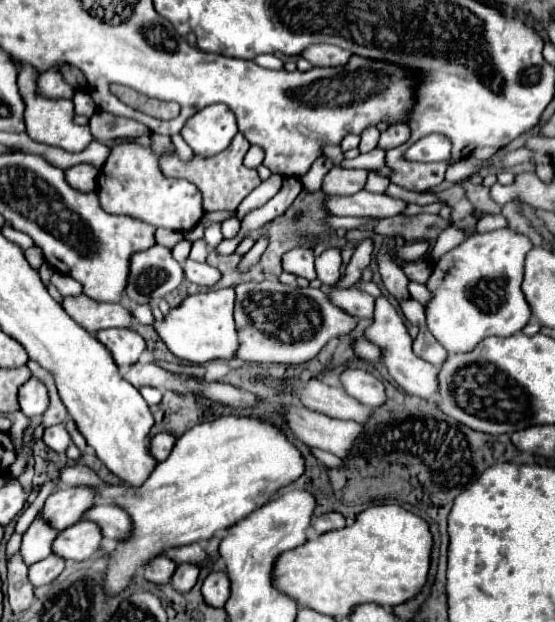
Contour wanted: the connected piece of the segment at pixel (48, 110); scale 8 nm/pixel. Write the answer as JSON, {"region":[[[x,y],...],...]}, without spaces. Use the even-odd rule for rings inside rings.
{"region":[[[23,62],[21,70],[19,70],[17,86],[19,86],[21,98],[25,102],[25,128],[27,128],[27,136],[31,136],[31,140],[35,140],[35,142],[43,142],[43,144],[49,144],[49,146],[65,148],[67,152],[81,152],[81,150],[85,150],[87,144],[93,138],[91,138],[91,132],[89,132],[87,126],[79,126],[79,124],[73,122],[73,118],[75,118],[73,100],[41,96],[37,92],[37,78],[39,78],[39,70],[33,68],[31,64]]]}

